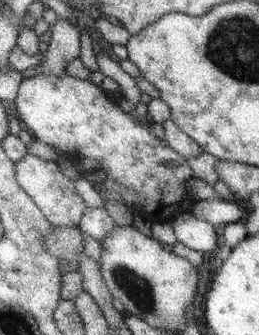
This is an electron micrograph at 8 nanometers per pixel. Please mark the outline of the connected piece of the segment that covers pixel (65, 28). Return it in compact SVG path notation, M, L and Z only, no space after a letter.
M59 18L51 25L52 39L49 48L45 51L42 63L38 67L28 67L21 71L23 78L29 78L36 74L64 74L67 63L80 55L80 32L76 25Z

